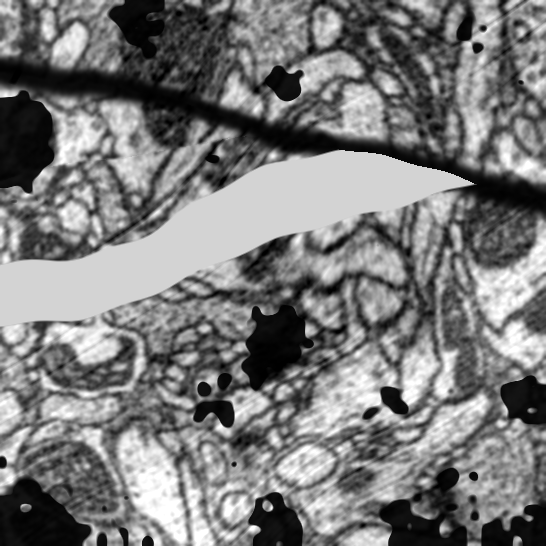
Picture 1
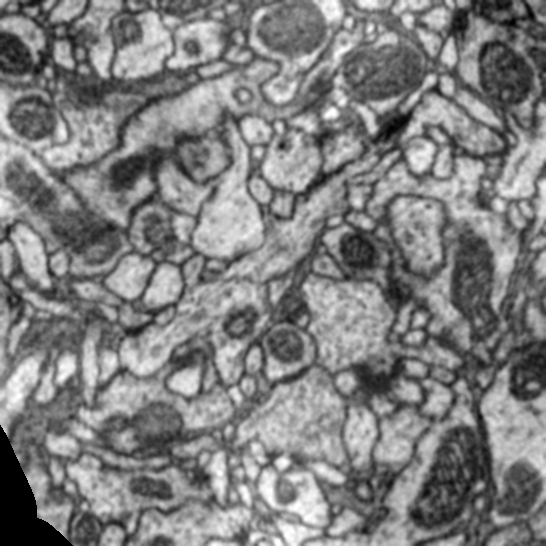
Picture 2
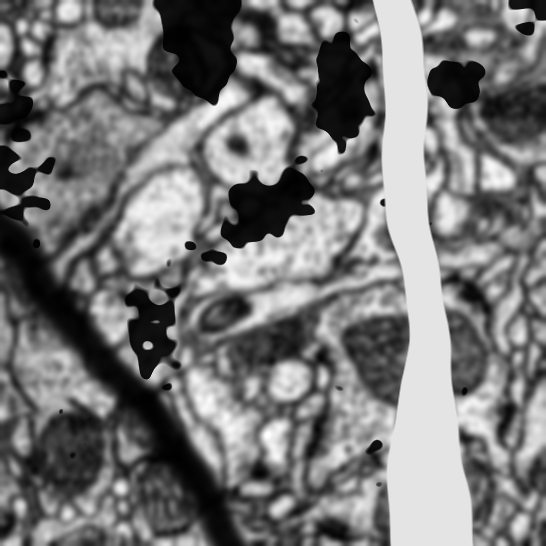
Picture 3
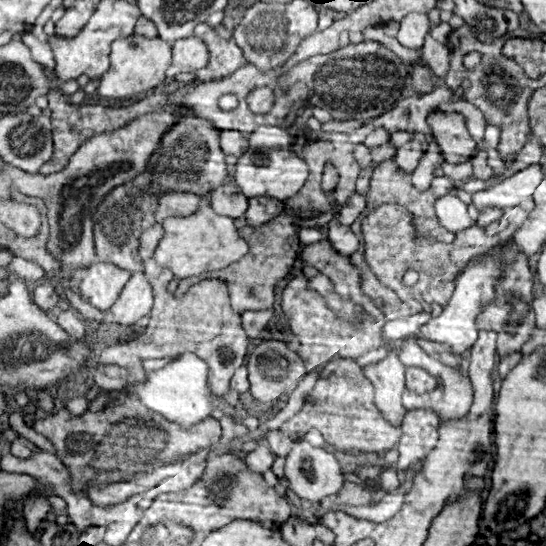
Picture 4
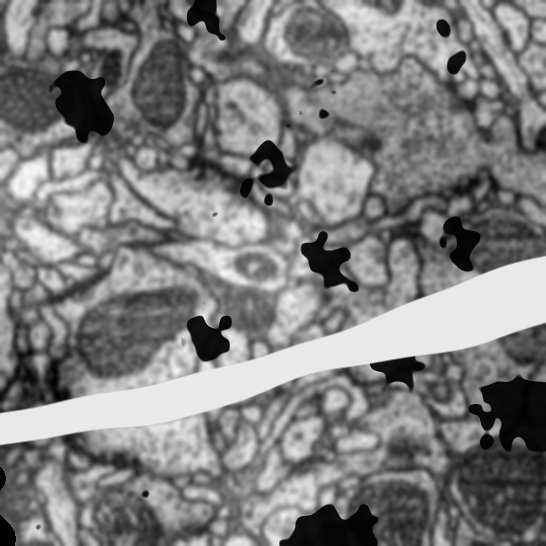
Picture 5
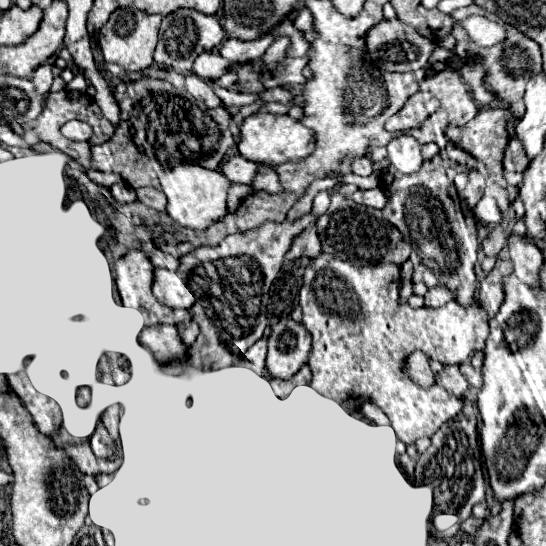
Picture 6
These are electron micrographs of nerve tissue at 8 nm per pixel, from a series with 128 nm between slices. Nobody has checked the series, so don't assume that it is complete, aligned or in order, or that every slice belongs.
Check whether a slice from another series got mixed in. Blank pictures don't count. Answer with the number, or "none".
1

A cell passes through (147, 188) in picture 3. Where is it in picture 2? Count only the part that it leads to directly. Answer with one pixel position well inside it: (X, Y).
(231, 225)

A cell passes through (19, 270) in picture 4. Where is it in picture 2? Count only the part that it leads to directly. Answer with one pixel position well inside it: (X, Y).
(59, 260)

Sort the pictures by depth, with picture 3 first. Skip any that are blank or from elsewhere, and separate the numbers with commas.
3, 5, 6, 2, 4

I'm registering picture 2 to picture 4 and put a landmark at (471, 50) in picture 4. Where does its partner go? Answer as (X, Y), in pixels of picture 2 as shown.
(476, 44)

